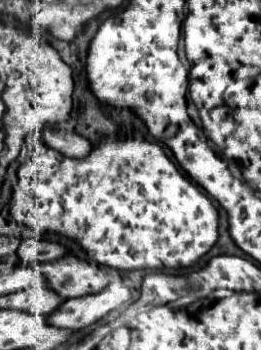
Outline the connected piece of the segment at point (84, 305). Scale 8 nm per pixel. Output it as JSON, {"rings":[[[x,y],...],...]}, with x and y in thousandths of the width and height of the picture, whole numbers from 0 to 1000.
{"rings":[[[433,800],[379,840],[249,857],[203,897],[180,903],[180,920],[195,920],[203,931],[264,937],[264,943],[310,943],[402,909],[425,886],[456,880],[487,857],[494,857],[487,817],[464,800]]]}

